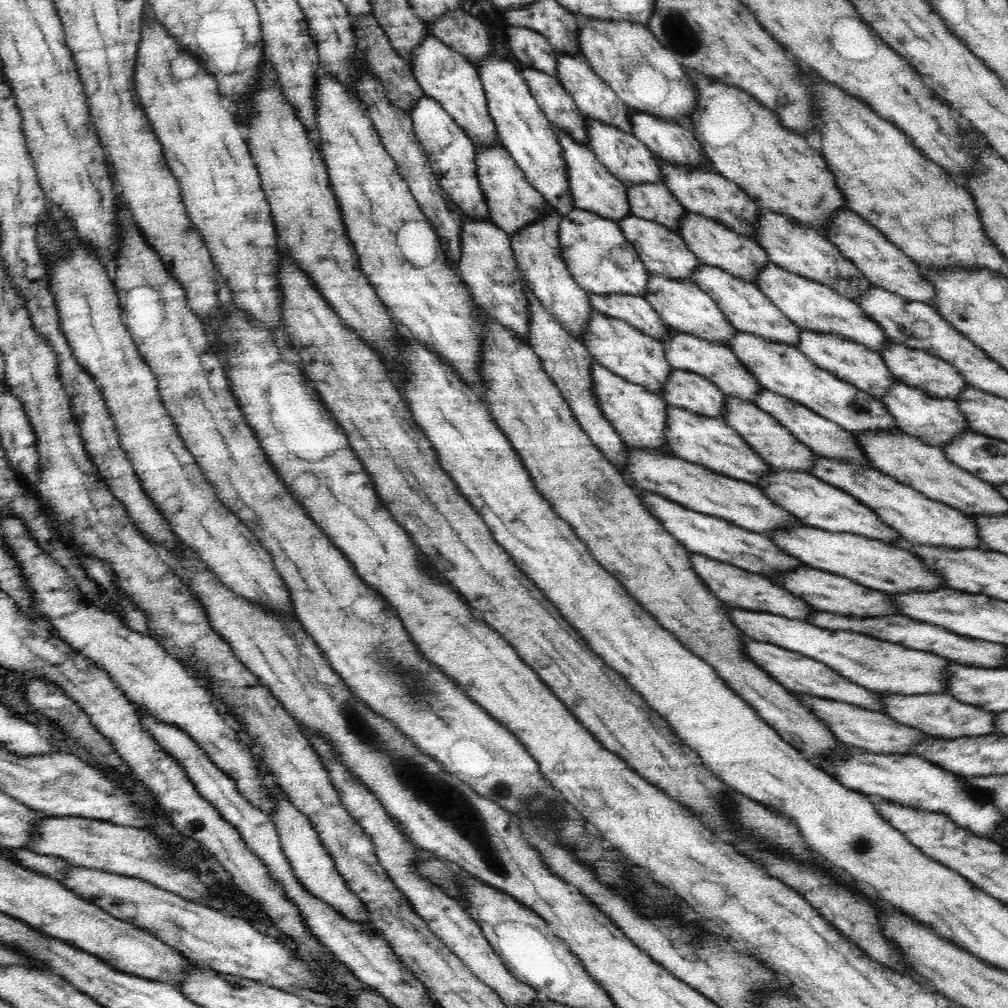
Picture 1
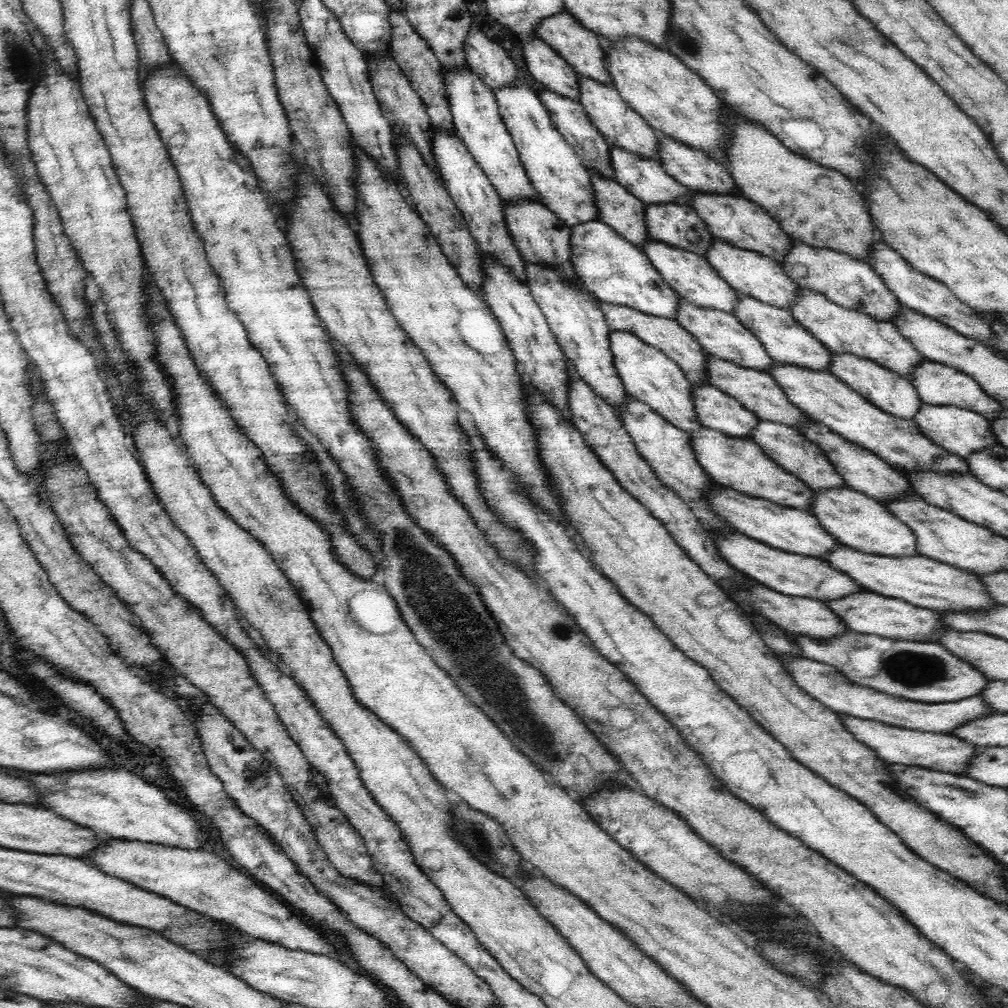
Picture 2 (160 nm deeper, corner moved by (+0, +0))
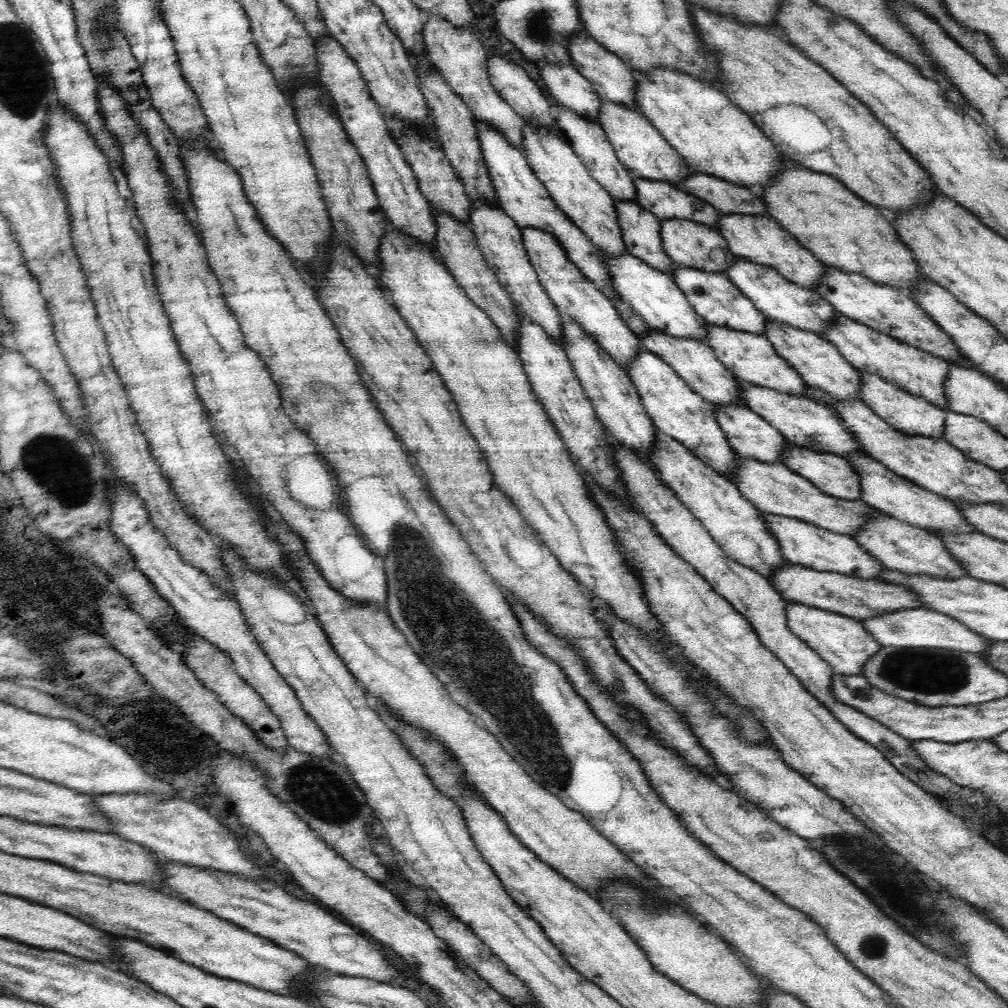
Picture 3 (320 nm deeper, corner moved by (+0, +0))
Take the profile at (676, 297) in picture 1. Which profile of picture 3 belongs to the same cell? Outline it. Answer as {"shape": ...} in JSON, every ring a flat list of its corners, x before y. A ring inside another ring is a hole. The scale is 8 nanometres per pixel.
{"shape":[[716,325,707,326,707,344,716,353,718,360,735,376,746,384,754,384,761,388,774,389,784,395,806,397,810,387,804,383,804,379,796,372,796,369,774,350,768,337,758,336,756,333,734,331]]}

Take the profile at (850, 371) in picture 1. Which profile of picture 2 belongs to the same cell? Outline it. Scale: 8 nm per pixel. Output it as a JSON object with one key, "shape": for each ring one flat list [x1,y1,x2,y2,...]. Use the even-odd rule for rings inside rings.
{"shape":[[833,354,831,359,833,376,861,397,864,397,864,400,896,418,915,422,915,416,919,413,924,402,909,380,901,378,898,374,876,364,876,361,862,359,862,357]]}

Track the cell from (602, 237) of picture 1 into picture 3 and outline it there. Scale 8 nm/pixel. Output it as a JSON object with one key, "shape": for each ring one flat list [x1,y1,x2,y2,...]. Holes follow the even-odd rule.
{"shape":[[606,253,602,255,607,260,613,280,613,289,619,298,629,308,635,310,652,329,656,329,664,335,670,335,670,337,692,339,709,346,707,344,708,322,696,314,695,308,688,302,686,295,678,288,672,277,652,269,644,261,630,253,624,253,619,257,608,257]]}

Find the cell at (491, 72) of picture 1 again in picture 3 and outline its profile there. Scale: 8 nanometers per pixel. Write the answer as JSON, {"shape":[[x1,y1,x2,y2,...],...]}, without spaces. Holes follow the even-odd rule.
{"shape":[[526,123,524,126,524,147,527,164,532,168,540,183,544,184,562,212,575,224,591,244,608,257,619,257,628,253,622,237,615,201,609,192,596,180,592,179,581,158,555,132,535,128]]}

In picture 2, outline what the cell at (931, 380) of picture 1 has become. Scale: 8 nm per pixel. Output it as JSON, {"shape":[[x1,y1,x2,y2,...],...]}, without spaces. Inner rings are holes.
{"shape":[[926,360,915,370,913,375,911,384,915,387,922,402,926,404,940,405,941,407,952,405,968,409,983,416,990,424,1006,409,995,398,988,396,988,393,984,392,984,389,972,377,957,368]]}

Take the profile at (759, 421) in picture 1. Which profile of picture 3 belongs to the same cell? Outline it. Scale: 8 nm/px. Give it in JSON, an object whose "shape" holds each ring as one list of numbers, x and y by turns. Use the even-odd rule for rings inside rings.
{"shape":[[789,443,785,465,828,496,842,500,861,499,860,477,844,457,802,449]]}

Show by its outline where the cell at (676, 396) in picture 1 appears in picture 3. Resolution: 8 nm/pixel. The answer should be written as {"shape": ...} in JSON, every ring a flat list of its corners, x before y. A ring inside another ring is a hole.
{"shape":[[724,405,723,407,713,407,714,416,737,455,744,457,744,459,754,459,766,464,785,465,785,452,789,443,782,436,782,433,766,419,763,419,747,406]]}

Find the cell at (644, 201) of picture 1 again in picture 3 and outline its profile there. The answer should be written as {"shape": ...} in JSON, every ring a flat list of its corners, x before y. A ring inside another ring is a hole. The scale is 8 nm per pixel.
{"shape":[[686,219,665,220,661,222,662,243,664,251,674,264,686,268,700,269,702,272,727,275,729,266,736,260,736,256,728,243,714,227,698,224]]}

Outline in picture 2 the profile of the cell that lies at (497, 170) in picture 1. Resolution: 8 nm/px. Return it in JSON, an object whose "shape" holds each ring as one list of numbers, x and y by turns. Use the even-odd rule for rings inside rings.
{"shape":[[520,201,510,205,504,204,505,207,505,219,510,235,514,240,514,245,518,248,523,259,526,263,540,265,540,267,550,267,558,273,558,277,570,285,570,287,576,287,578,291,586,291,596,307,599,308,599,304,602,303,596,298,592,292,589,292,585,287,585,284,579,279,579,276,574,270,572,264,571,252,572,244,570,241,571,228,566,226,561,220,545,205,542,203,536,203,536,201]]}

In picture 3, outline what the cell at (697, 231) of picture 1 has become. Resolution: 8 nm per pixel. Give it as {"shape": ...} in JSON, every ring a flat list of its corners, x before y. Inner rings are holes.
{"shape":[[736,258,729,266,727,275,740,289,740,292,748,297,769,320,816,333,819,337,825,338,825,334,830,327,833,327,839,314,823,296,784,279,778,271,766,265,754,264,752,261,742,261,740,258]]}

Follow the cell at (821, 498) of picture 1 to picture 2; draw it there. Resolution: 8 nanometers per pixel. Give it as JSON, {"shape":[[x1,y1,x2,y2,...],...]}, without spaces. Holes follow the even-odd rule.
{"shape":[[846,486,839,489,815,491,811,513,820,524,842,545,856,551,882,557,913,557,917,552,916,535,898,520,884,504]]}

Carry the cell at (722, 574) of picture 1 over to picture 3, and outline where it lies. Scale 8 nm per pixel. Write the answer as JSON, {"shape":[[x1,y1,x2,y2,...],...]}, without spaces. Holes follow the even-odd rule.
{"shape":[[788,604,788,629,814,650,821,660,828,663,834,674,860,676,864,665,882,650,882,646,872,638,872,635,864,629,864,624,858,620,803,604]]}

